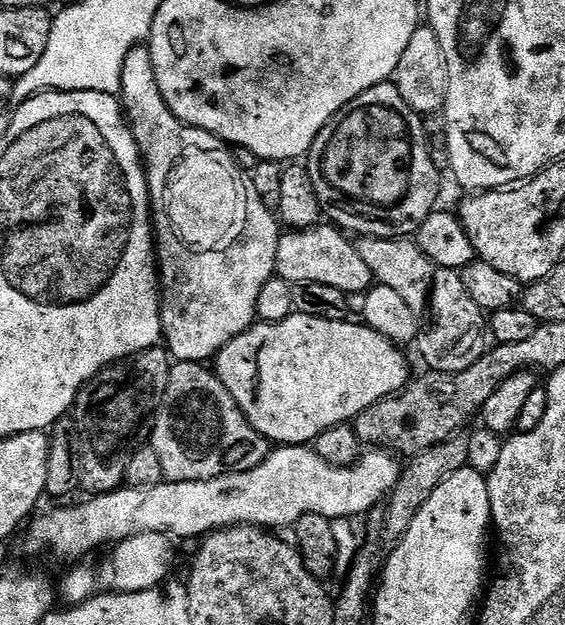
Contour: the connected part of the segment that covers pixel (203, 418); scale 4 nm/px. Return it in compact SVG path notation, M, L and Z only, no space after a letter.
M196 361L170 364L161 404L153 419L151 448L159 455L165 481L207 481L255 467L271 452L270 442L249 425L212 368Z

